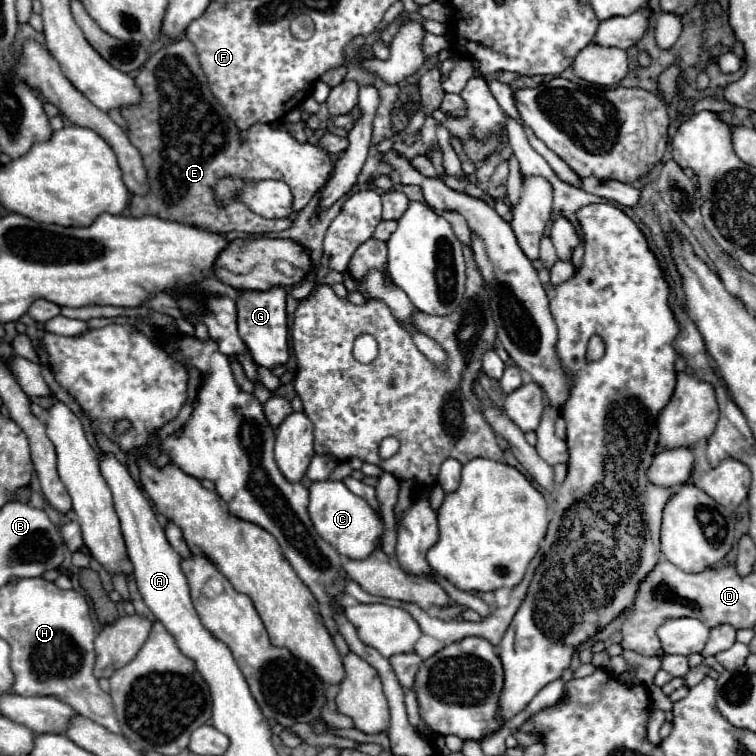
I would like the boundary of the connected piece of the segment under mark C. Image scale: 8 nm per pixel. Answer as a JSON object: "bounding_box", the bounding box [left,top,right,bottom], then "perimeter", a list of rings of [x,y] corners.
{"bounding_box":[309,481,383,559],"perimeter":[[[315,481],[309,487],[309,517],[315,531],[333,549],[349,559],[365,559],[375,551],[375,539],[383,537],[381,517],[365,499],[351,493],[343,481]]]}

